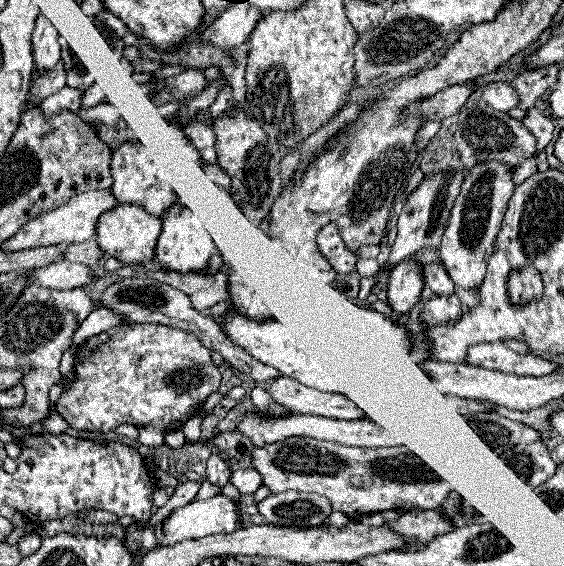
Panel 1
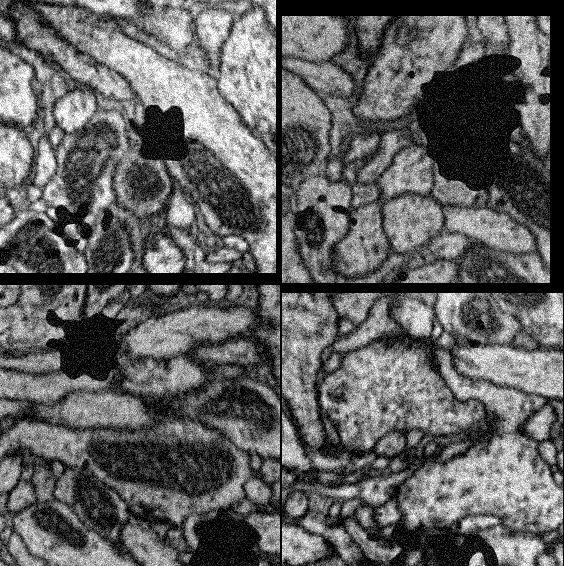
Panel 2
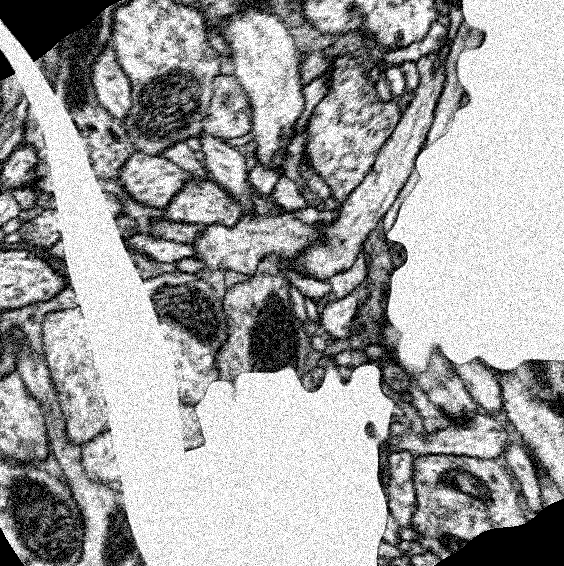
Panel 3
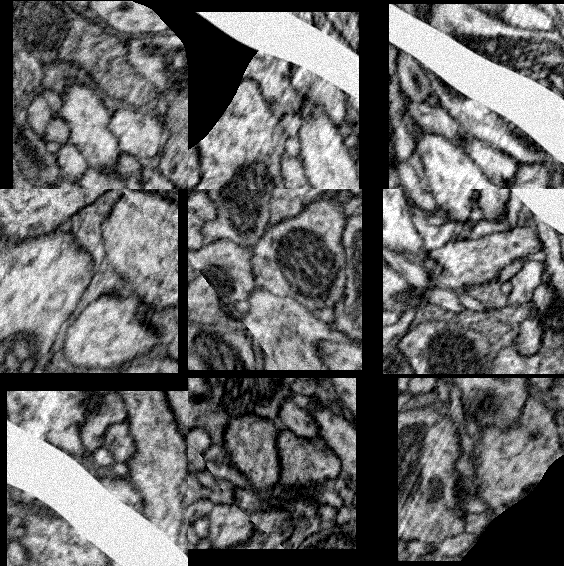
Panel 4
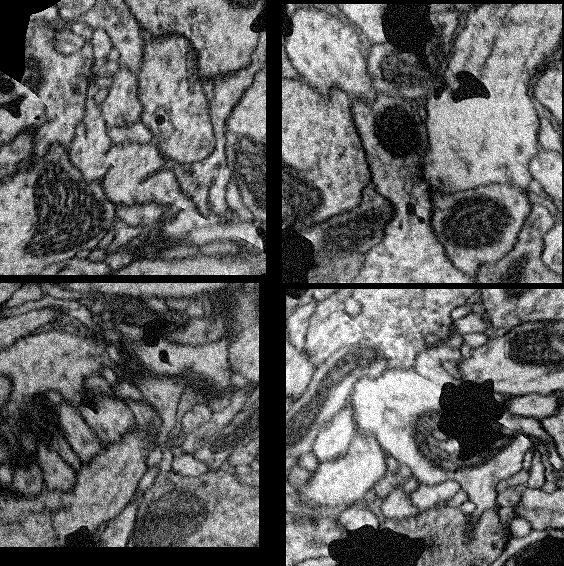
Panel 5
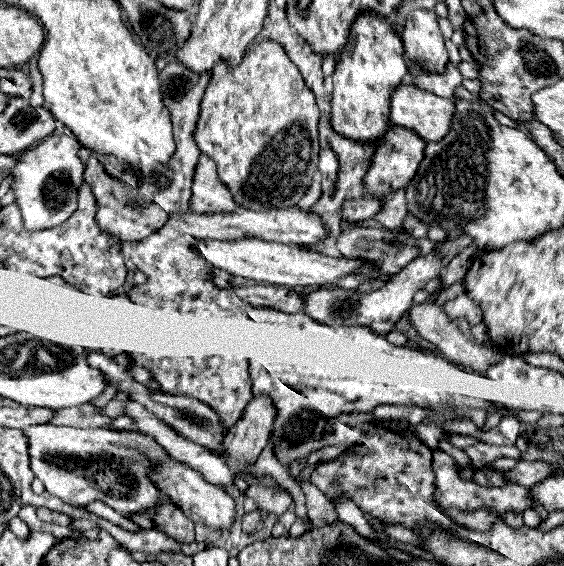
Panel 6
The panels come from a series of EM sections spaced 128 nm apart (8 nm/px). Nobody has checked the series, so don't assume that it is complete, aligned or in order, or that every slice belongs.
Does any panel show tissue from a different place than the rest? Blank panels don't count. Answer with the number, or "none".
none

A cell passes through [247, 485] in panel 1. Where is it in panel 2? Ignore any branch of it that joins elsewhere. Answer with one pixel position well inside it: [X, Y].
[261, 495]

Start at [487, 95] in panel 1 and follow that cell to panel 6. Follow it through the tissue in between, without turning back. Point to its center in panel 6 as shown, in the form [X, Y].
[48, 177]

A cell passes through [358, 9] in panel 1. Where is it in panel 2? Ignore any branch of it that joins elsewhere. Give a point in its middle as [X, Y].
[213, 27]

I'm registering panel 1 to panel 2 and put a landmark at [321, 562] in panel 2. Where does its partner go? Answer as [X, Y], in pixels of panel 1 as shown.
[198, 533]

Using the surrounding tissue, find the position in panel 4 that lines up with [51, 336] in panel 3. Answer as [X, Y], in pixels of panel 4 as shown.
[109, 242]

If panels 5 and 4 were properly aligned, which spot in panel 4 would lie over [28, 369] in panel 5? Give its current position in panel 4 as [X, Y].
[38, 409]

